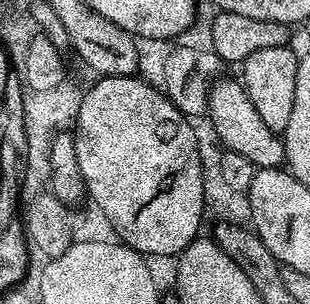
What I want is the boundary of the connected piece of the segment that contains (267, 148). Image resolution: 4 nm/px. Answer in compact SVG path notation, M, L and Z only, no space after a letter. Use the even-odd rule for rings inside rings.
M222 77L214 81L209 88L209 108L207 122L214 126L221 145L225 150L245 156L258 170L267 168L281 168L285 166L285 143L282 135L271 132L259 112L255 112L255 104L247 96L240 81ZM222 81L222 82L221 82Z

